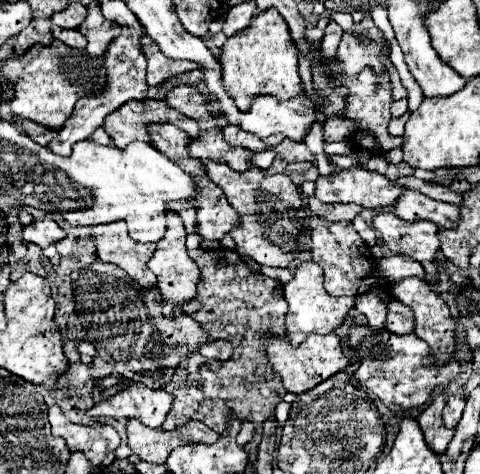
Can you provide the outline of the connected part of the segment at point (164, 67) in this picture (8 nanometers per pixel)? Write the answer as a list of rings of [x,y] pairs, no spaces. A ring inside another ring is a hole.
[[[142,34],[142,52],[148,60],[148,86],[162,86],[166,80],[182,74],[182,72],[190,72],[196,70],[198,64],[190,62],[190,60],[172,60],[166,58],[158,44],[150,42],[150,38],[146,34]]]

